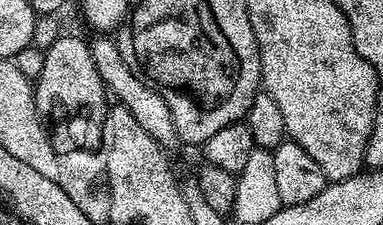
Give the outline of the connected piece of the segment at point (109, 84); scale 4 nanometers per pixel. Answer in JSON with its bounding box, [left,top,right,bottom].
[88,35,181,151]

